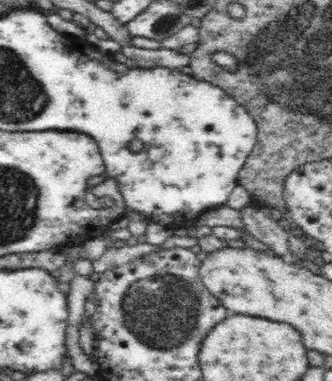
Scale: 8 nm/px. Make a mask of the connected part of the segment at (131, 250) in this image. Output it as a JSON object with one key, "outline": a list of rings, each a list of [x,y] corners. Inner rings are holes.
{"outline":[[[144,242],[128,245],[120,243],[108,246],[107,250],[98,258],[90,258],[92,271],[101,273],[105,270],[119,266],[119,264],[130,262],[133,258],[148,254],[151,251],[158,251],[156,245]]]}

